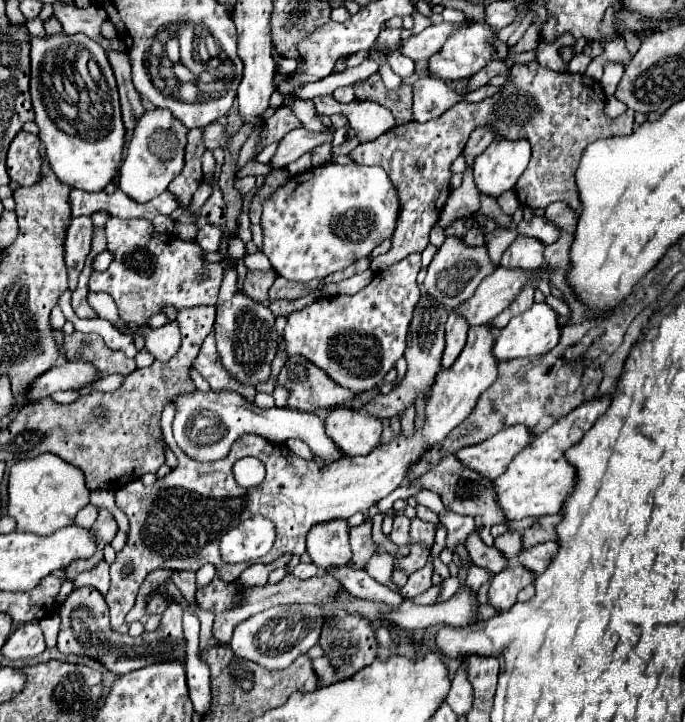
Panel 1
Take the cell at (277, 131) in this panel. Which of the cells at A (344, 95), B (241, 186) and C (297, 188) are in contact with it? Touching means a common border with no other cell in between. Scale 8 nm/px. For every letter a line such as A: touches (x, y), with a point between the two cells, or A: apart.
A: apart
B: apart
C: apart

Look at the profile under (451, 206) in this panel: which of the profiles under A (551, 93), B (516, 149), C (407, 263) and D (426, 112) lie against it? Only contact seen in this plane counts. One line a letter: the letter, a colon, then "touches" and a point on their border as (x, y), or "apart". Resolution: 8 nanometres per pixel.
A: touches (442, 208)
B: touches (474, 180)
C: apart
D: apart

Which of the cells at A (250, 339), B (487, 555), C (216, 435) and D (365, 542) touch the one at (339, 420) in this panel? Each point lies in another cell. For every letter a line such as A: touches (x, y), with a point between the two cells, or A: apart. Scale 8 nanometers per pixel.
A: apart
B: apart
C: touches (332, 439)
D: apart

